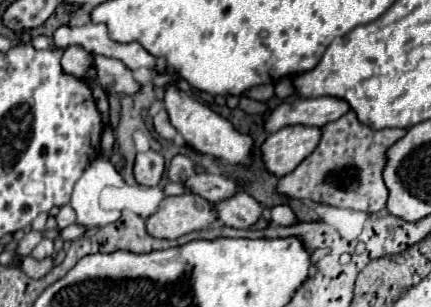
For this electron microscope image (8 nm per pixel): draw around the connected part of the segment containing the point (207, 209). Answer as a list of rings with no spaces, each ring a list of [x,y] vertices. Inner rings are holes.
[[[197,194],[165,196],[159,210],[147,218],[147,232],[153,238],[175,240],[215,220],[213,204]]]

